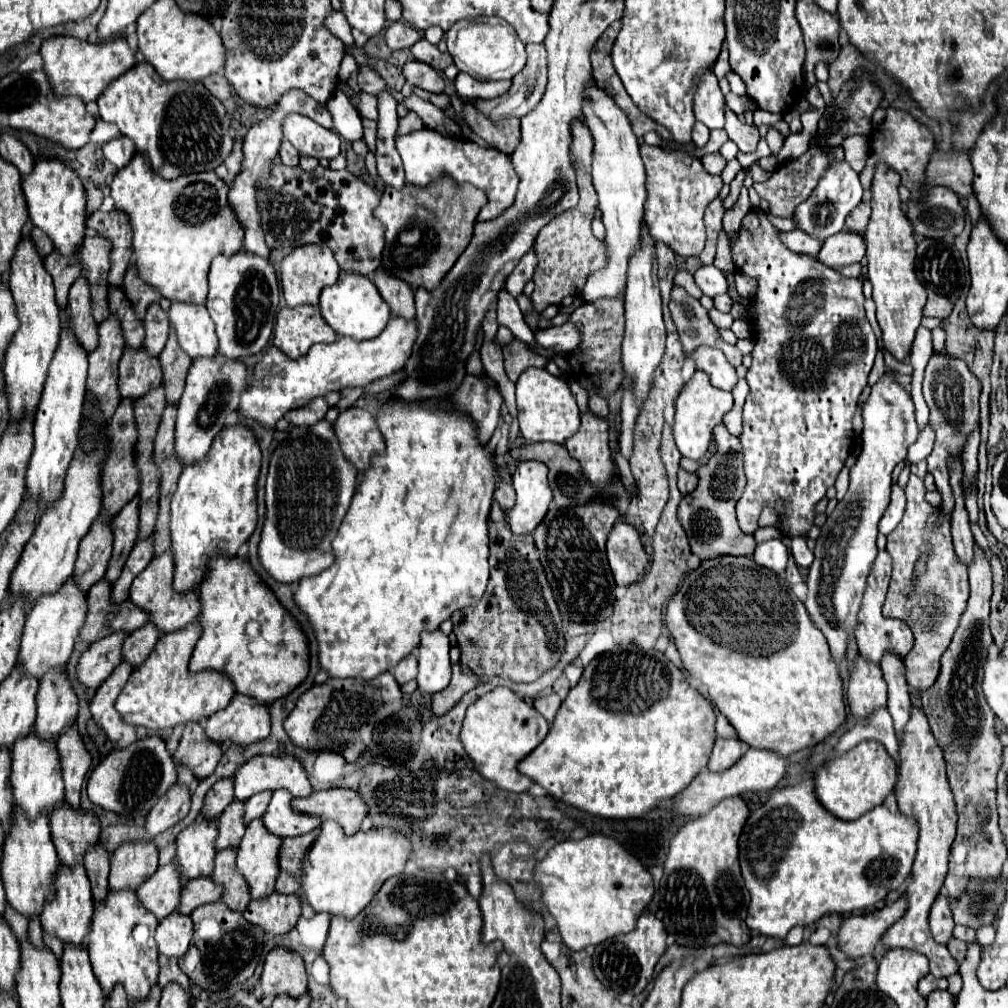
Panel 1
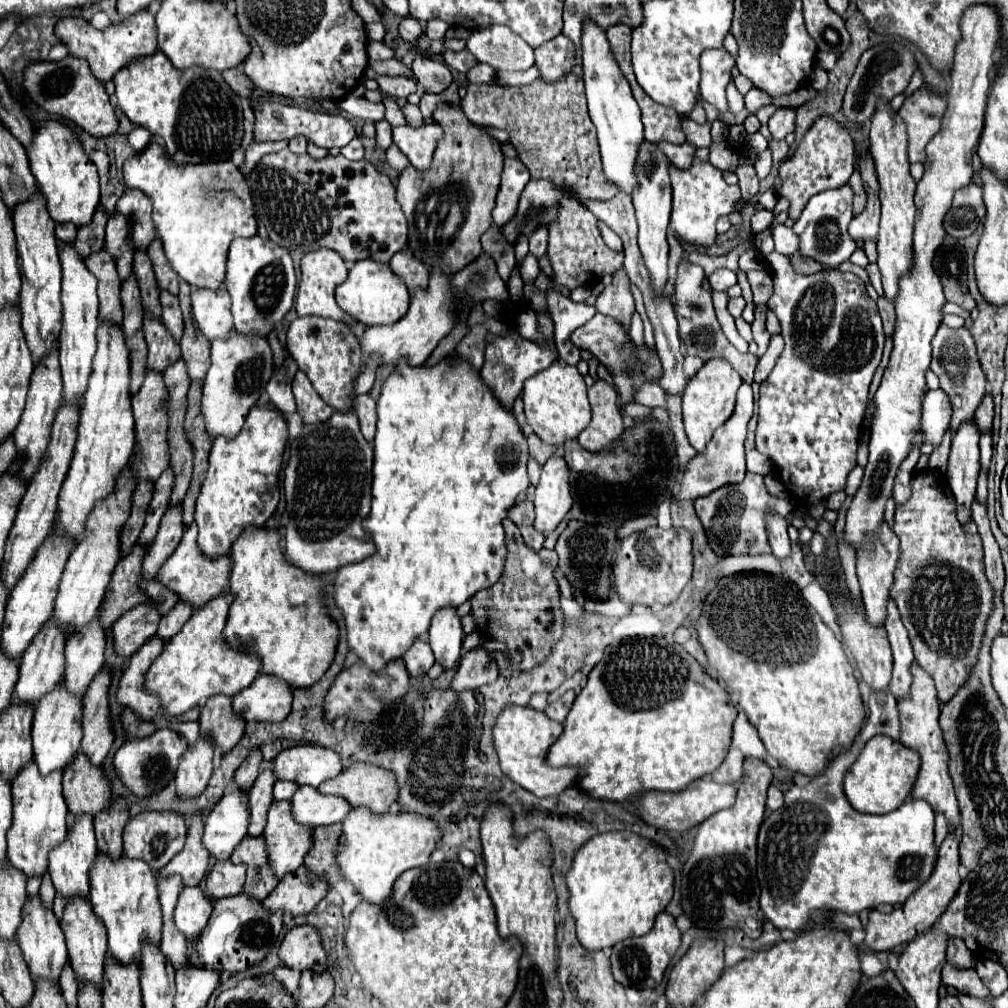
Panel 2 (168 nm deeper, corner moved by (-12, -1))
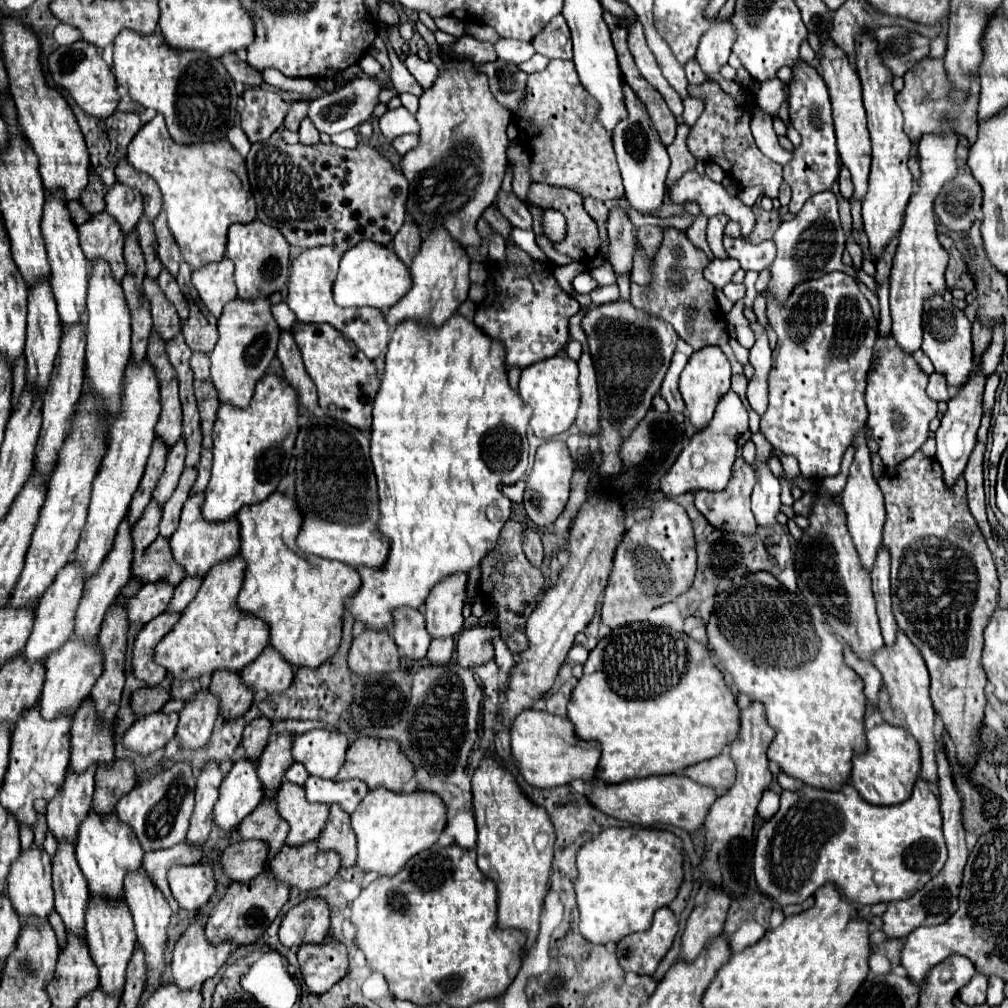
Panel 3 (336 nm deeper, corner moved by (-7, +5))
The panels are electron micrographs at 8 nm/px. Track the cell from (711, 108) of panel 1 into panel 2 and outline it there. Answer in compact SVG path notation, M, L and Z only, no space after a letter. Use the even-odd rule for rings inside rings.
M724 48L704 50L700 56L700 70L702 70L700 94L720 112L728 110L726 86L730 82L732 68L734 68L734 56Z

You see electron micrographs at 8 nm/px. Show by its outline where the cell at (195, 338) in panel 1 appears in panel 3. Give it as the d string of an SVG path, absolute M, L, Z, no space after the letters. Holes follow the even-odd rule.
M227 258L195 270L191 282L197 288L203 306L215 318L221 316L221 310L227 302L237 298L237 290L233 284L233 264Z

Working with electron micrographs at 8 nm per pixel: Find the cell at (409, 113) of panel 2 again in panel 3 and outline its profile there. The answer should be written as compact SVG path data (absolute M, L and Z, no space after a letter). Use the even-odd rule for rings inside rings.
M399 106L399 108L395 108L395 110L387 110L387 112L379 118L379 128L389 144L391 144L397 136L401 136L401 134L419 132L419 124L417 124L415 116L413 116L405 106Z

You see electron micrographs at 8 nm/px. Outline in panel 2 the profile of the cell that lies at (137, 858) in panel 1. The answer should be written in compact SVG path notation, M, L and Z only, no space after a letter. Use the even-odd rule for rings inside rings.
M140 812L134 818L130 818L130 822L124 828L124 854L128 858L140 858L144 860L152 872L158 872L160 868L164 868L184 846L186 840L186 820L182 814L176 812Z

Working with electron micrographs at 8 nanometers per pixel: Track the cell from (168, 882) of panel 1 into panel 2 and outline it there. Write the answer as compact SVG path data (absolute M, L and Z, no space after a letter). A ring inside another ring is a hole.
M194 814L184 848L170 860L166 868L160 870L160 874L182 874L184 886L198 886L206 876L210 862L210 852L202 846L202 832L204 814Z

